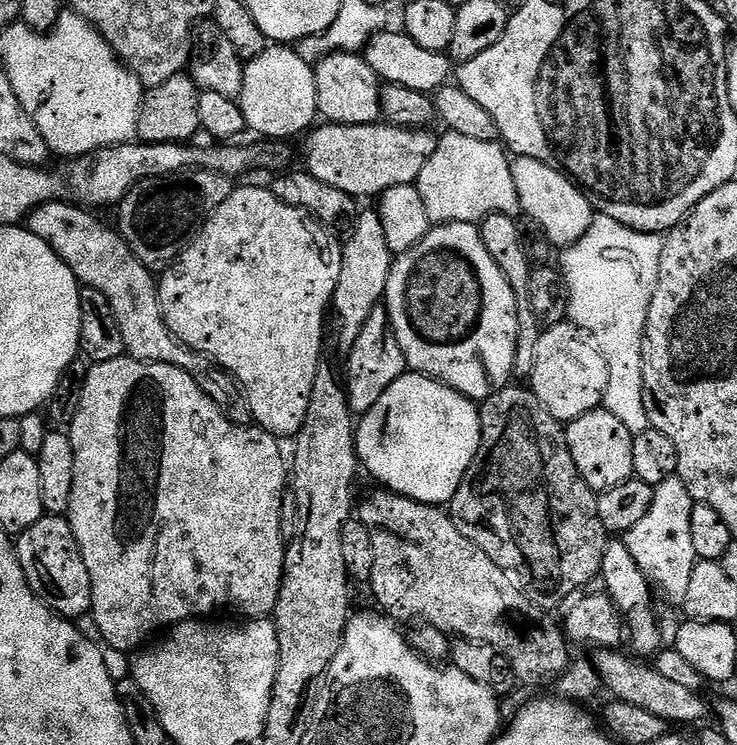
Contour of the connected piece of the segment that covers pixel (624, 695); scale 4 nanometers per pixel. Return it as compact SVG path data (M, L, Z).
M600 646L591 653L592 667L595 668L600 679L603 691L609 692L609 697L622 703L638 706L649 714L661 720L667 720L672 726L677 724L696 724L704 715L709 715L710 708L704 705L703 695L694 690L686 690L686 686L667 679L651 663L629 654L627 651L619 652L616 646Z

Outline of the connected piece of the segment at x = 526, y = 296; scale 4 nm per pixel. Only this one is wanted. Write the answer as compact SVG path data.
M490 214L486 219L479 221L478 227L482 234L482 242L486 242L486 250L490 250L490 258L494 258L494 262L498 262L502 274L506 274L506 282L510 282L510 286L514 290L518 326L520 327L516 343L515 375L517 377L524 376L524 378L531 377L534 370L534 350L538 350L538 338L542 326L534 318L534 310L530 310L530 274L533 265L522 246L520 225L513 217L506 214Z

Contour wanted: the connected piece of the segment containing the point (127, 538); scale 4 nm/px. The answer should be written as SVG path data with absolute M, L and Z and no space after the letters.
M127 354L119 356L116 360L92 364L89 367L86 386L84 387L84 397L78 406L78 414L74 414L72 419L70 435L72 445L74 446L74 490L70 494L70 506L66 513L66 519L70 522L70 526L74 530L74 538L82 550L82 558L86 562L86 570L90 570L90 582L92 583L92 611L90 613L90 620L93 620L91 623L95 628L102 630L102 638L107 647L114 650L122 650L129 654L135 653L145 641L157 635L155 632L159 628L167 630L173 624L181 624L184 620L208 618L213 615L211 612L237 612L240 615L237 617L240 618L268 618L275 613L278 594L282 586L282 578L284 577L284 550L286 547L286 535L284 536L283 530L280 529L280 519L284 516L284 496L286 500L286 489L290 484L290 468L286 463L286 452L284 456L283 450L280 449L281 441L277 437L270 435L269 432L265 432L259 426L245 426L230 422L220 413L220 407L200 389L196 379L188 372L185 372L183 368L175 368L169 364L151 364L145 360L133 360Z

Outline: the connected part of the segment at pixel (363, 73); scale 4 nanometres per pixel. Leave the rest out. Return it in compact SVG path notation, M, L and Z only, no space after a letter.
M330 52L315 65L316 107L325 121L334 124L375 124L380 114L380 77L370 70L363 55L355 52Z

